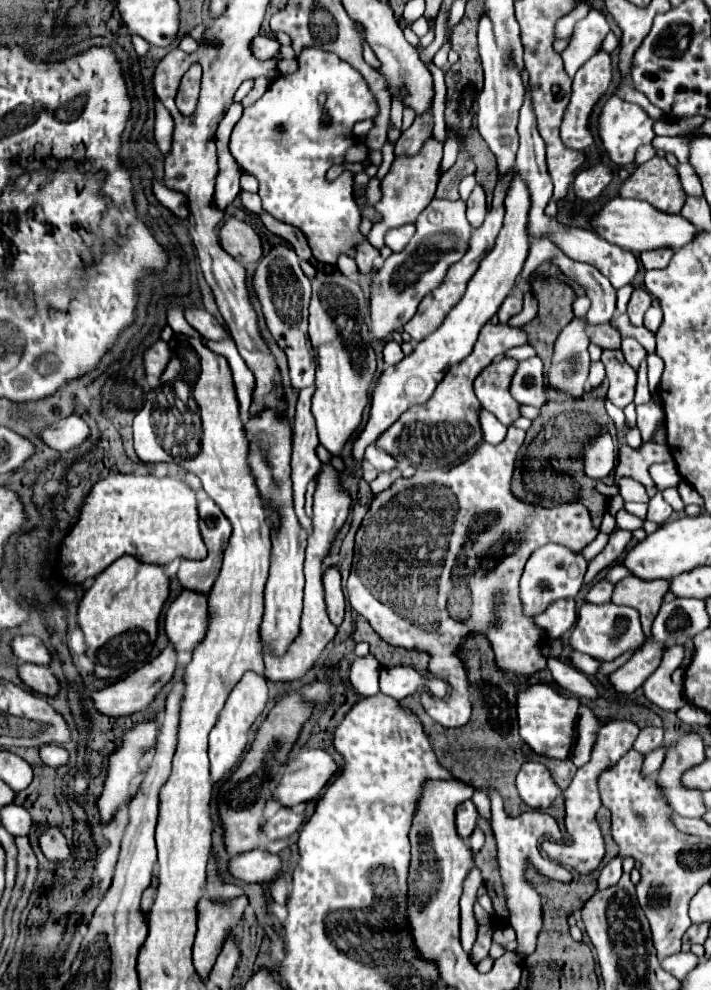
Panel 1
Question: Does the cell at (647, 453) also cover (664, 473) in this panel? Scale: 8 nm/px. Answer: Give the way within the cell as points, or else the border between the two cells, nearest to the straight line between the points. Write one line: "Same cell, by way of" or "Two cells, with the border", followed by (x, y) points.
Two cells, with the border (657, 491), (655, 482), (652, 480), (652, 477), (650, 476), (649, 469), (655, 463), (673, 462)

